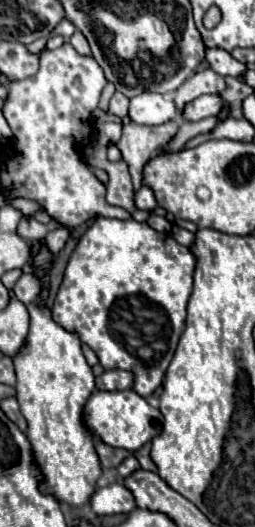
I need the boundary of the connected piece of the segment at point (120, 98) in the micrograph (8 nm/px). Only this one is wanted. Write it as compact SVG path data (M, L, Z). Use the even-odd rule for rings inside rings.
M116 94L114 98L116 98L117 104L114 108L112 97L112 100L110 100L109 102L109 112L119 116L120 118L127 116L129 110L129 99L126 99L126 96L124 96L124 94Z

